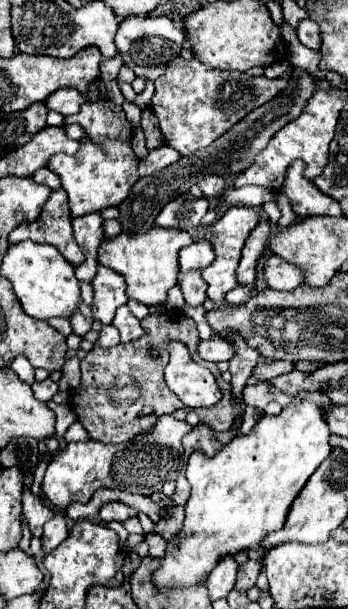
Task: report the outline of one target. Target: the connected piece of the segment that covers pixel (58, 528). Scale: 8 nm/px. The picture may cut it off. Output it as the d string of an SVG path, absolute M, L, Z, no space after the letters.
M57 513L57 515L55 515L53 519L47 521L45 527L43 527L43 539L41 539L41 543L43 543L45 553L49 553L49 551L55 549L61 541L65 541L67 535L69 535L67 517L61 515L61 513Z

